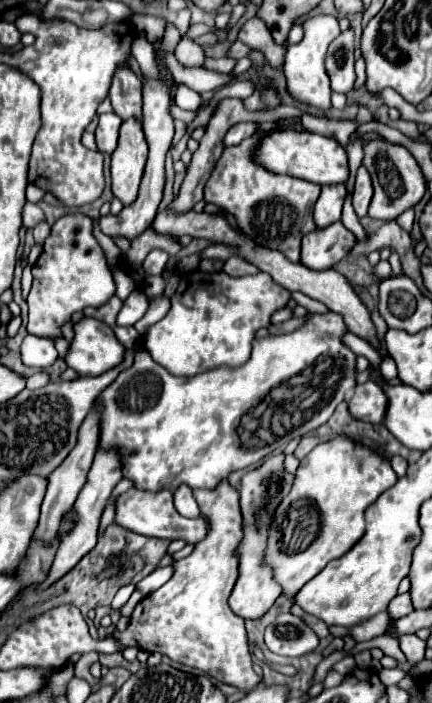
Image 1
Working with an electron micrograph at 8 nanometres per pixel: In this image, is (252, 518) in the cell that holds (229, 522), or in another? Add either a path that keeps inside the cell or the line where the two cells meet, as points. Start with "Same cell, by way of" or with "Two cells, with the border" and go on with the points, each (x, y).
Two cells, with the border (238, 490), (240, 496), (238, 503), (242, 516), (242, 540), (235, 550), (238, 562), (238, 578), (228, 602)

